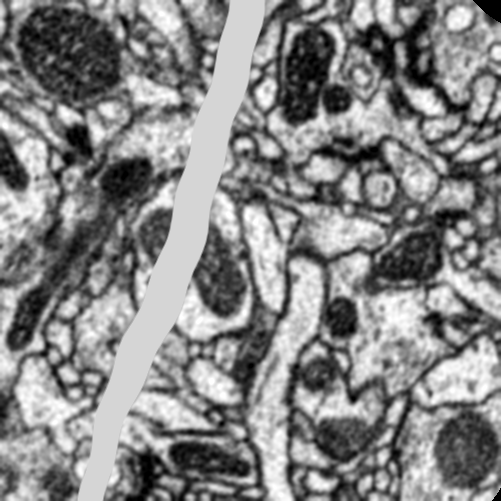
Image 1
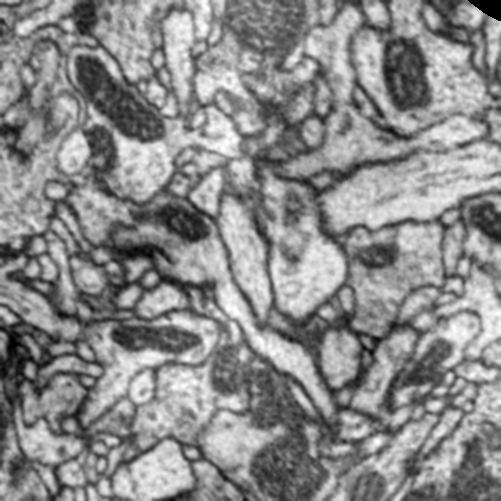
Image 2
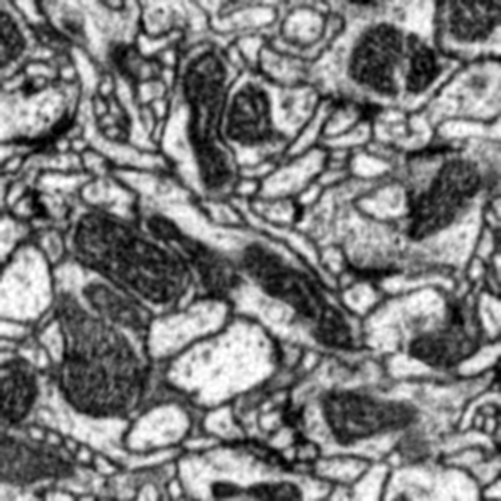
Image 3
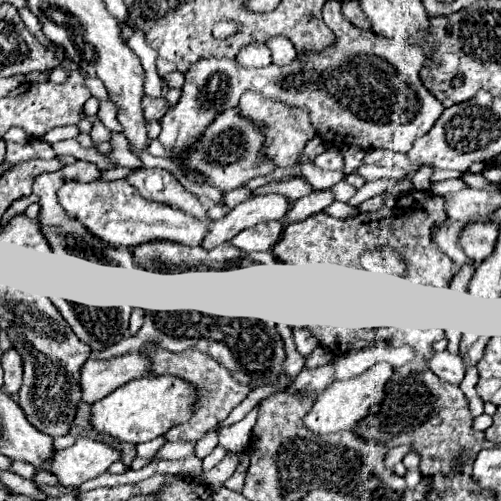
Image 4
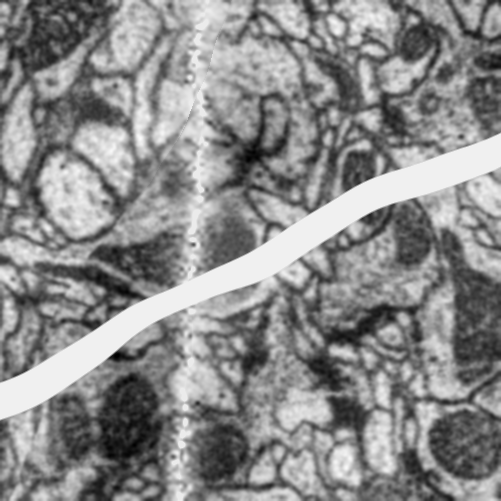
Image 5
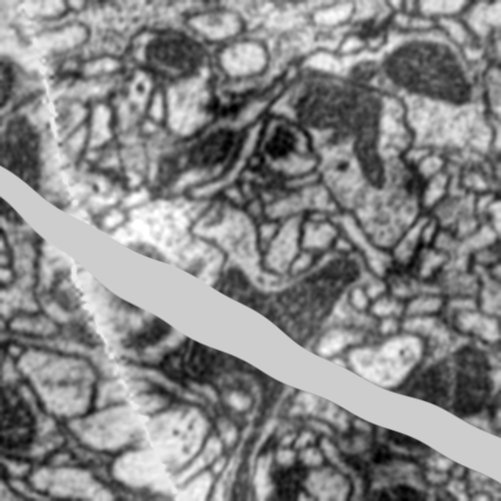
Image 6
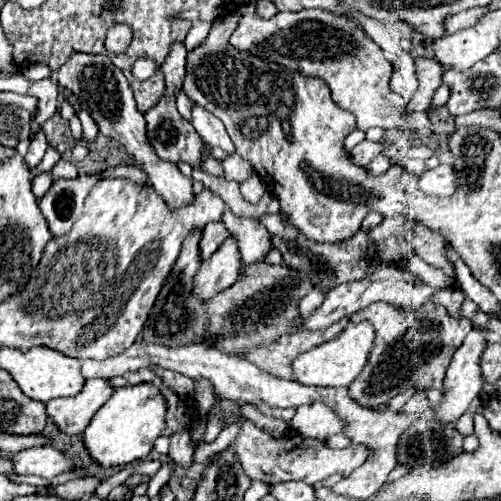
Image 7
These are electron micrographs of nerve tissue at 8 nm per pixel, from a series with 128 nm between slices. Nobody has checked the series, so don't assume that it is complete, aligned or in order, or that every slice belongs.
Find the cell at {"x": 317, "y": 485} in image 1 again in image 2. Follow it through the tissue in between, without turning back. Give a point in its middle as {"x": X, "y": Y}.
{"x": 364, "y": 486}

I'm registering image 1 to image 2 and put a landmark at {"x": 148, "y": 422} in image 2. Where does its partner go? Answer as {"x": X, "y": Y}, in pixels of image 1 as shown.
{"x": 439, "y": 337}

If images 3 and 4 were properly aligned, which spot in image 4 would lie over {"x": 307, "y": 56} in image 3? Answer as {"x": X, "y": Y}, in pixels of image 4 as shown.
{"x": 305, "y": 81}

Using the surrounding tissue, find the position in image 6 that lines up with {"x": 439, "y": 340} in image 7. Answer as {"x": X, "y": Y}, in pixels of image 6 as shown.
{"x": 476, "y": 380}

